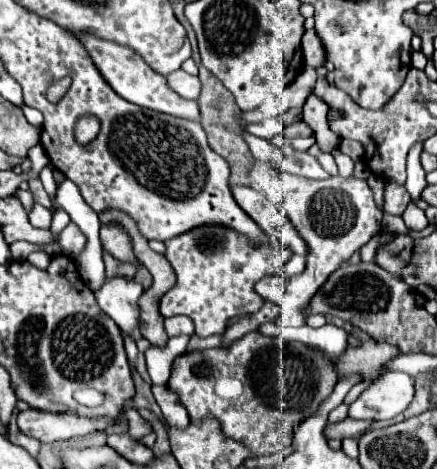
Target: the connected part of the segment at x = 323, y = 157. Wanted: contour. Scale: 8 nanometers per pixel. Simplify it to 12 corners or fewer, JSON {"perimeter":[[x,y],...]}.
{"perimeter":[[316,144],[310,152],[330,176],[338,176],[336,164],[328,152],[322,152]]}

